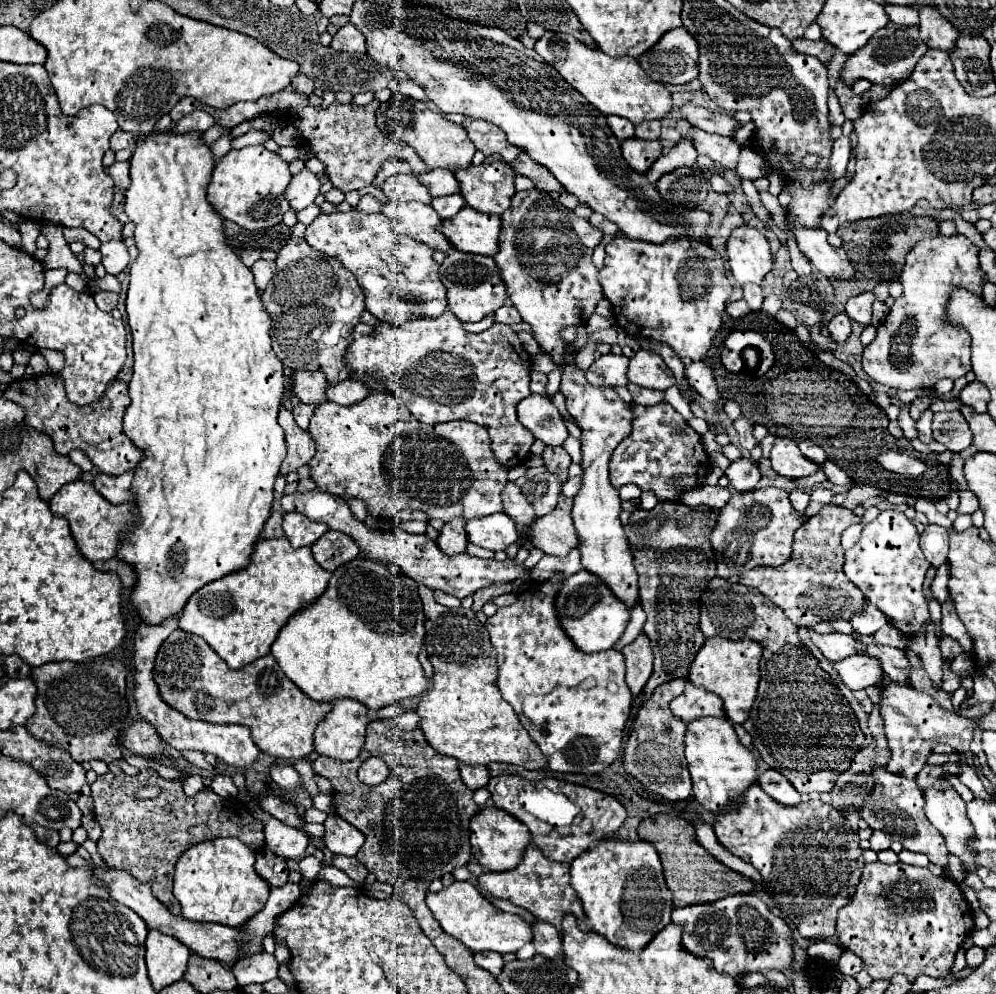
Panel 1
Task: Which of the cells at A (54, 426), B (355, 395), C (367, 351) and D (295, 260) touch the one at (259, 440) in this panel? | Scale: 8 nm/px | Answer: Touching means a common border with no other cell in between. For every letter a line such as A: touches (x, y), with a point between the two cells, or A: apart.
A: touches (126, 433)
B: apart
C: apart
D: touches (269, 333)

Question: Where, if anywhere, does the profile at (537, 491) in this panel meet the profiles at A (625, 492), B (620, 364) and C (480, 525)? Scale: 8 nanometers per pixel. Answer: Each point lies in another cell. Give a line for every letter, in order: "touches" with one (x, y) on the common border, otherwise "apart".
A: apart
B: apart
C: apart

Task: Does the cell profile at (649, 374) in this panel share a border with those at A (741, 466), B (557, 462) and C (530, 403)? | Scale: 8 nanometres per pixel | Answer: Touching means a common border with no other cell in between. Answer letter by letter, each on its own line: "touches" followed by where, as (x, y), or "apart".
A: apart
B: apart
C: apart

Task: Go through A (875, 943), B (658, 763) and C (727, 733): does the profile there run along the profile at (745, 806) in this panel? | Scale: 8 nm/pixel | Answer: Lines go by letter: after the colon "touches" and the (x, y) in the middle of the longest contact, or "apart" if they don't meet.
A: touches (848, 899)
B: apart
C: touches (748, 788)

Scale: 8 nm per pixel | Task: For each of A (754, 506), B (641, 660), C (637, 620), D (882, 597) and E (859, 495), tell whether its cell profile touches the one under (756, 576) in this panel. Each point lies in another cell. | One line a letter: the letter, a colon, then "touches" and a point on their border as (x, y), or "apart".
A: touches (791, 544)
B: apart
C: apart
D: touches (851, 580)
E: touches (842, 506)

